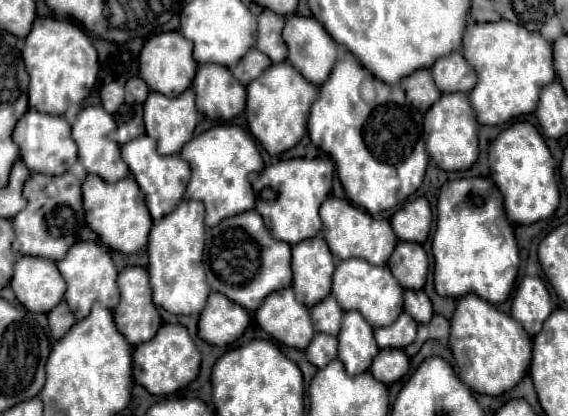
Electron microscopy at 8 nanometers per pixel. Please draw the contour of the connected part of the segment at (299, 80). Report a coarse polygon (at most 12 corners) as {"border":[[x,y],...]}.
{"border":[[288,62],[246,86],[250,132],[270,154],[296,146],[318,86]]}

